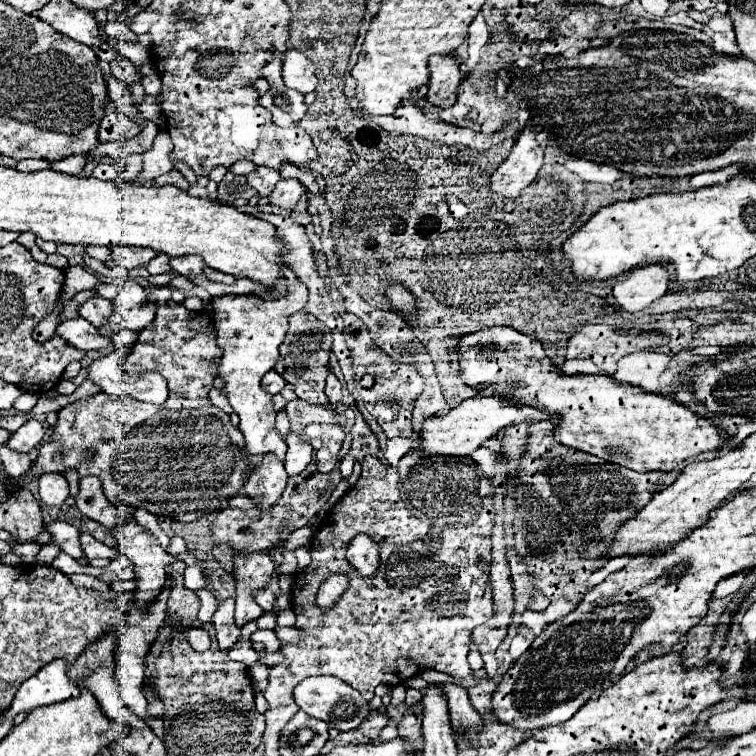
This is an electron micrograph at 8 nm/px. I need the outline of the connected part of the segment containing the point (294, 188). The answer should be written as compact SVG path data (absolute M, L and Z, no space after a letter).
M279 180L277 188L269 194L269 204L281 208L293 208L305 194L305 188L297 180Z

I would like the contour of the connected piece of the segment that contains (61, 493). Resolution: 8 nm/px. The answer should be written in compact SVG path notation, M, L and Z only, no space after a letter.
M43 474L39 478L39 498L45 506L61 506L69 496L69 484L63 474Z

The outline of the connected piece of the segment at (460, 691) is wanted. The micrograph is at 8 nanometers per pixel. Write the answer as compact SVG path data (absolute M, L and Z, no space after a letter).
M443 684L443 692L447 692L451 726L455 732L471 732L481 728L481 714L471 706L467 698L467 690L455 684Z

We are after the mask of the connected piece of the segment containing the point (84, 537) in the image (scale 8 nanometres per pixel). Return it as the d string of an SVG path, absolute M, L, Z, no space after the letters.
M89 532L87 534L81 534L81 544L85 548L85 556L91 560L91 558L107 558L107 560L115 560L117 558L117 550L95 540Z

